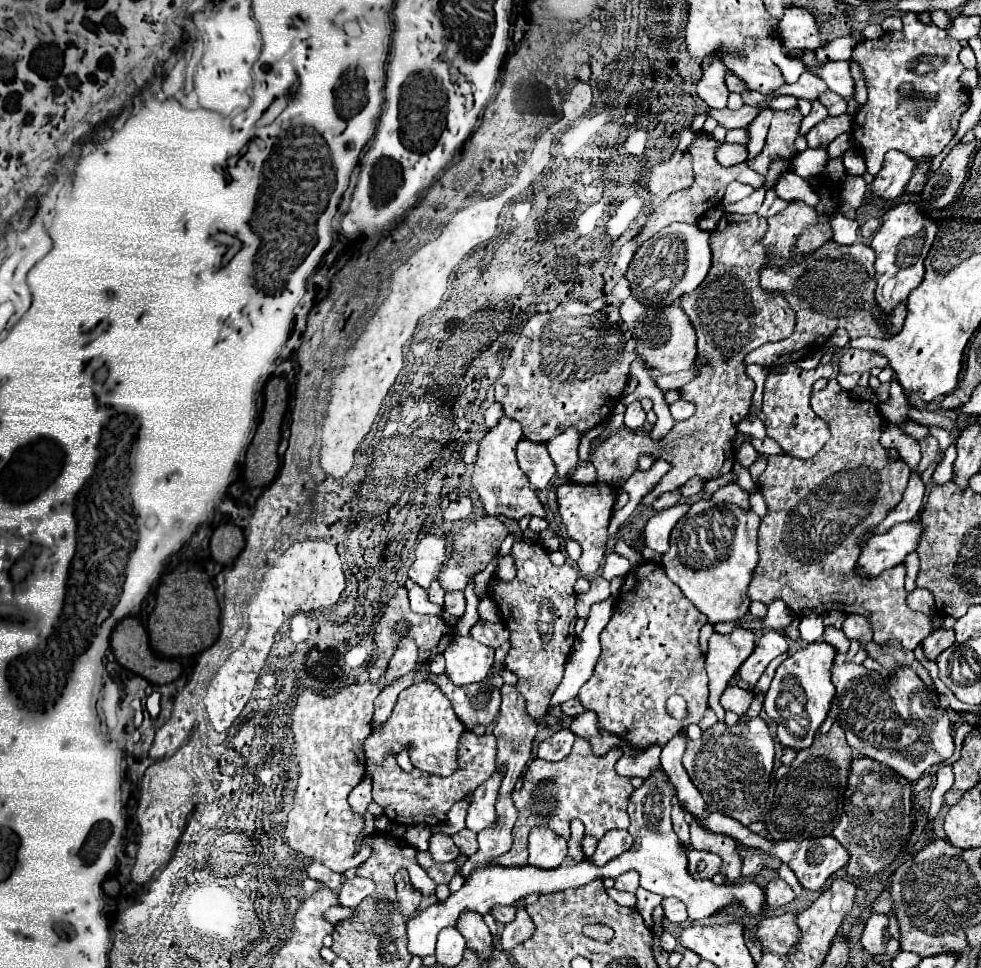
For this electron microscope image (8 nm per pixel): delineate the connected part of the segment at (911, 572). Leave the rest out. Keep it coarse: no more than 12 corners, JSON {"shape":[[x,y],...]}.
{"shape":[[910,552],[906,564],[906,592],[916,588],[918,554]]}

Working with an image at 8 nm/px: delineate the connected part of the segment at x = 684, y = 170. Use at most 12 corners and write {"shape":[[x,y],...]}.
{"shape":[[688,152],[670,160],[650,170],[646,190],[652,200],[635,221],[676,190],[694,182]]}

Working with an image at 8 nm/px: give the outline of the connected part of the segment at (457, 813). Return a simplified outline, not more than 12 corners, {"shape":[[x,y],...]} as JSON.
{"shape":[[470,798],[448,812],[448,826],[432,828],[432,834],[454,836],[464,830]]}

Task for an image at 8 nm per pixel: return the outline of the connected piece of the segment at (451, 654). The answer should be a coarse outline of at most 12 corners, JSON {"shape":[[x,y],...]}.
{"shape":[[454,636],[446,676],[456,686],[482,682],[494,650]]}

